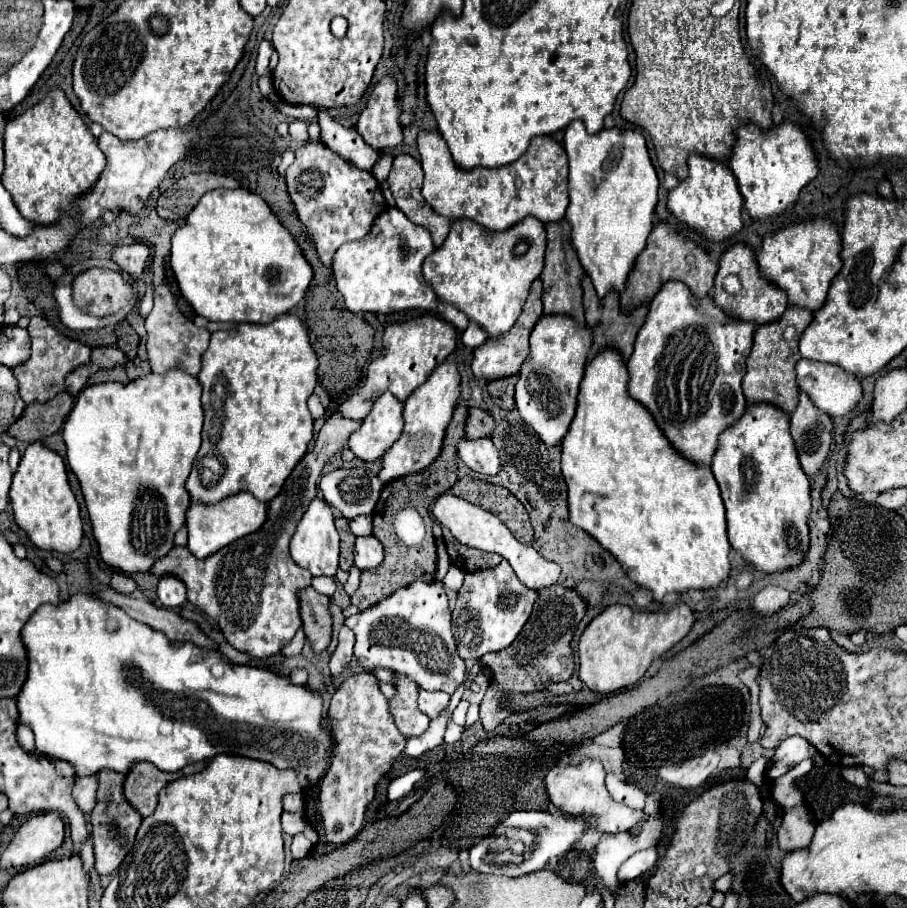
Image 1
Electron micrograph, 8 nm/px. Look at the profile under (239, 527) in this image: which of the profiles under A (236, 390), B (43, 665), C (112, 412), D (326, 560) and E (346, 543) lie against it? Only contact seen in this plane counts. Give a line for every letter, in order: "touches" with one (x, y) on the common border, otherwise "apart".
A: touches (231, 497)
B: apart
C: touches (185, 514)
D: apart
E: apart

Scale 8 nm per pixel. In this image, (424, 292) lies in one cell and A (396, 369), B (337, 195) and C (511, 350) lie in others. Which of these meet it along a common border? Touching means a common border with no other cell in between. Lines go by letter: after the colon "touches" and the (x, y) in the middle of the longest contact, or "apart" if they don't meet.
A: touches (445, 320)
B: touches (359, 239)
C: apart

